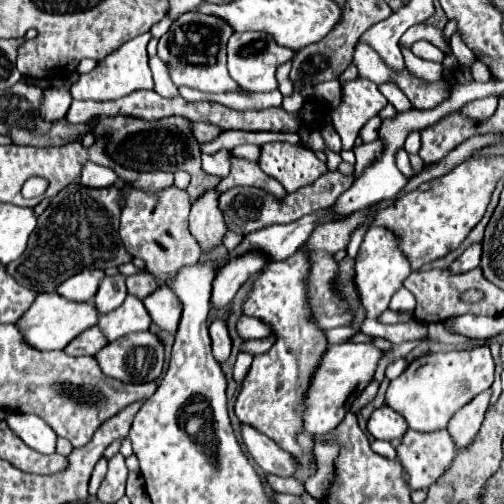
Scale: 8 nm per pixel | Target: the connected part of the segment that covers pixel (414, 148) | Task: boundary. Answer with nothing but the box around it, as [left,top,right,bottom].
[404,131,421,154]

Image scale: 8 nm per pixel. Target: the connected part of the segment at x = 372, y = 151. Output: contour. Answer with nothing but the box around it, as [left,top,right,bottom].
[353,138,383,178]

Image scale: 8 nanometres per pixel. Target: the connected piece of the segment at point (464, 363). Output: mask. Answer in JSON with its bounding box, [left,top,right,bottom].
[385,346,495,432]

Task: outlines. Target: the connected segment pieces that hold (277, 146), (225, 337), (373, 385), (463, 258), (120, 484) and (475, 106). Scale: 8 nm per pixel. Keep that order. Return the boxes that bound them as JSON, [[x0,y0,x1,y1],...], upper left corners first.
[[257,143,327,192],[209,312,231,362],[351,378,379,414],[449,244,481,274],[97,454,127,502],[459,94,498,122]]

